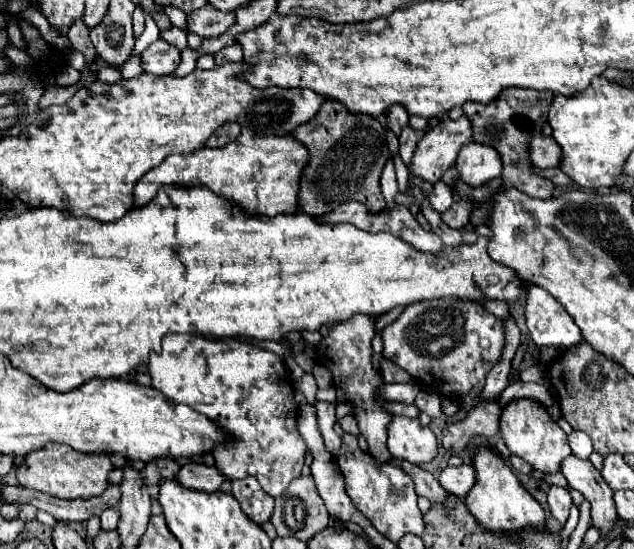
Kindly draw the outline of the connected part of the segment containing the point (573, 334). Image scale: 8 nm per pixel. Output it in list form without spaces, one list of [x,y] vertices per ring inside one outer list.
[[[537,285],[527,287],[525,319],[527,319],[529,335],[537,347],[575,347],[581,343],[581,331],[573,323],[571,315],[563,309],[563,305],[555,297],[551,297],[551,293],[547,293]]]

